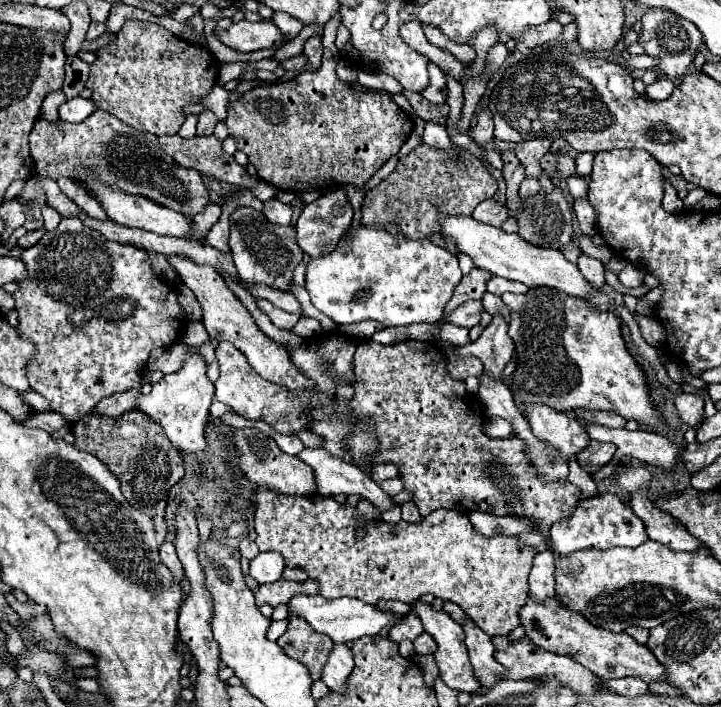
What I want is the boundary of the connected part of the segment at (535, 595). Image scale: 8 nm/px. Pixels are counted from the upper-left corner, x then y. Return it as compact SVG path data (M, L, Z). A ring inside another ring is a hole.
M544 550L538 552L532 560L528 574L528 596L536 602L544 602L544 598L554 598L554 594L554 554Z

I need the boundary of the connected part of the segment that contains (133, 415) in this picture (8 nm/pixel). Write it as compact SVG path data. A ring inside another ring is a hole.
M133 409L114 420L104 416L84 416L74 424L72 434L76 438L74 446L78 450L90 452L92 456L100 458L120 478L126 500L154 520L156 538L158 544L162 544L168 532L164 518L168 492L184 476L184 460L166 438L162 428L156 422L148 420L148 416L144 416L142 412Z

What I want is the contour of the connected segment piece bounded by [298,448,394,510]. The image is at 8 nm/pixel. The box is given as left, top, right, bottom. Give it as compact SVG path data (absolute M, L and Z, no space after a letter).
M304 448L298 458L312 466L318 494L322 496L336 496L336 494L360 494L362 498L370 500L380 510L386 510L394 506L388 494L380 490L380 486L364 476L352 462L346 462L344 458L338 458L334 454L328 454L324 448Z

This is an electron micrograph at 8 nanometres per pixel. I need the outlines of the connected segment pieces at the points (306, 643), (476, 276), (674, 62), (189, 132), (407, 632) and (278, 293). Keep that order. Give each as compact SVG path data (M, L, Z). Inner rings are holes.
M290 616L288 630L278 638L280 648L300 664L304 664L312 676L312 680L318 680L322 674L322 666L326 662L326 656L332 648L332 640L324 634L318 634L304 622L302 618Z
M472 268L472 272L468 276L462 276L460 284L456 286L454 290L454 296L452 296L452 302L448 302L446 306L446 312L448 314L450 310L454 310L456 306L460 306L466 298L468 300L480 300L484 290L486 290L486 282L490 280L490 274L486 270L480 270L480 268Z
M648 10L642 16L642 32L638 34L638 42L648 56L658 60L656 64L658 72L666 74L668 78L678 78L686 74L688 66L692 64L694 56L700 52L700 46L704 44L704 38L692 22L686 22L684 18L668 10Z
M194 114L186 116L186 122L182 124L178 136L182 136L182 138L192 138L192 136L196 136L196 122L198 122L198 116L194 116Z
M408 612L400 624L394 624L394 626L390 628L390 638L392 638L394 642L414 640L420 632L424 632L420 618L416 616L416 612Z
M256 284L256 286L242 286L244 290L248 290L254 298L264 298L268 302L272 302L274 306L286 310L286 312L296 312L296 314L302 314L300 310L300 304L296 302L296 298L292 296L292 292L282 292L282 290L276 290L272 286L264 286L264 284Z

